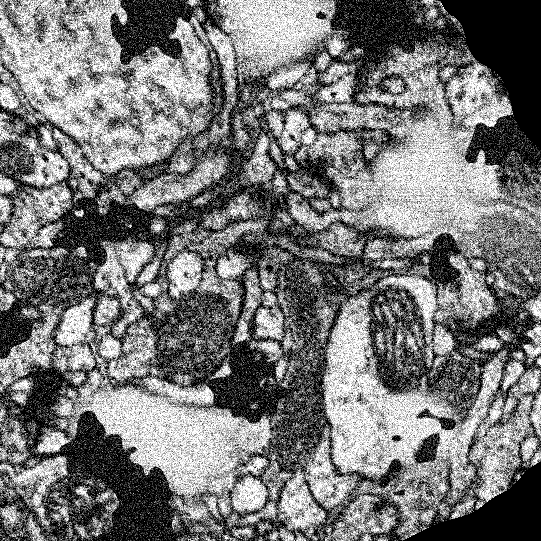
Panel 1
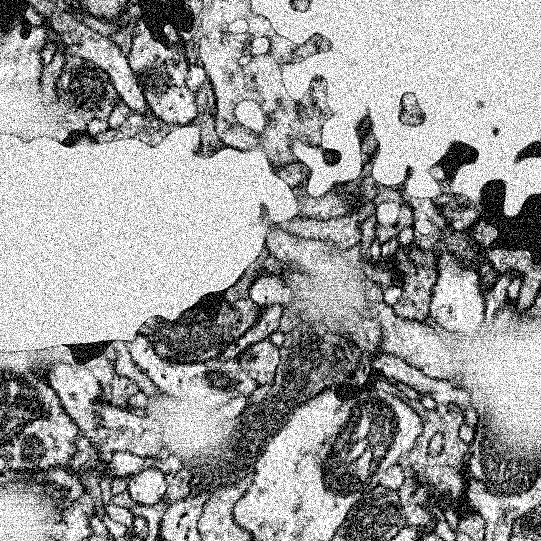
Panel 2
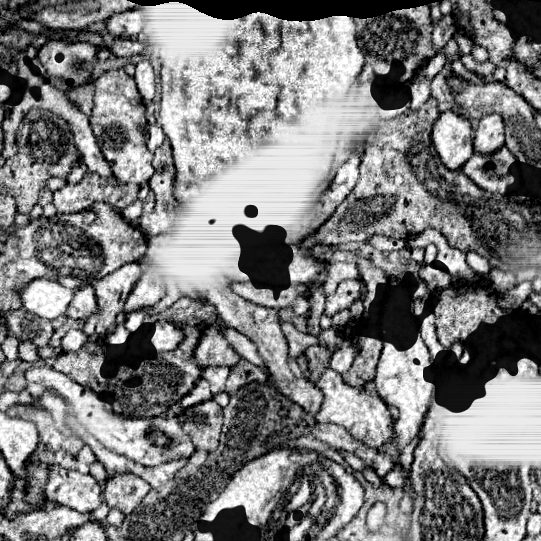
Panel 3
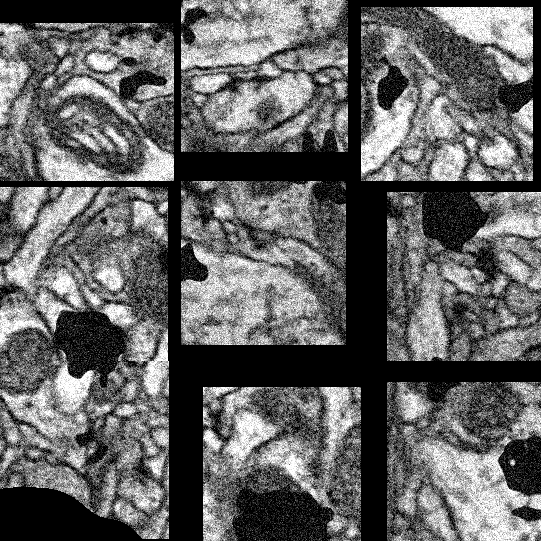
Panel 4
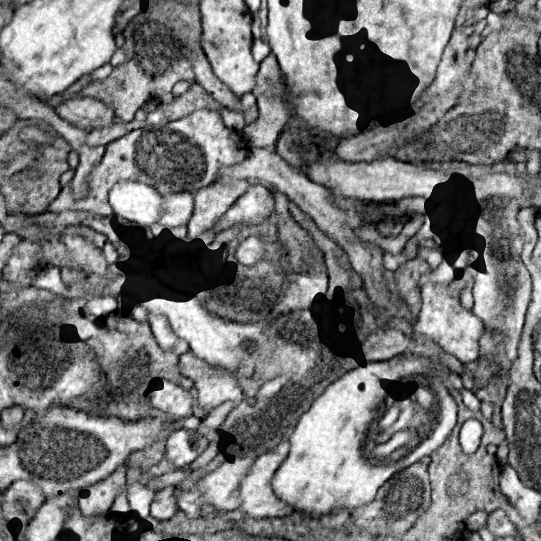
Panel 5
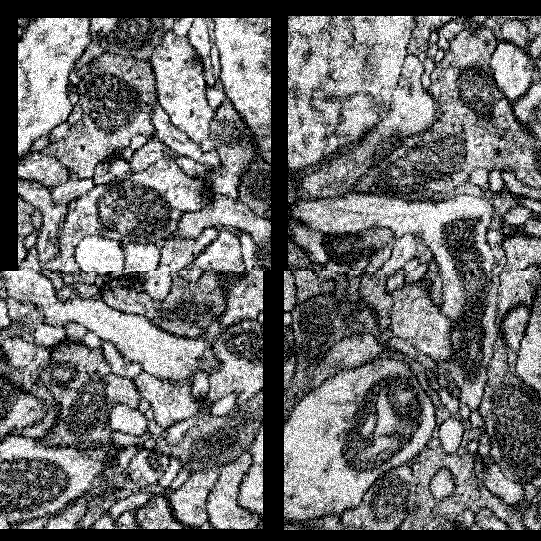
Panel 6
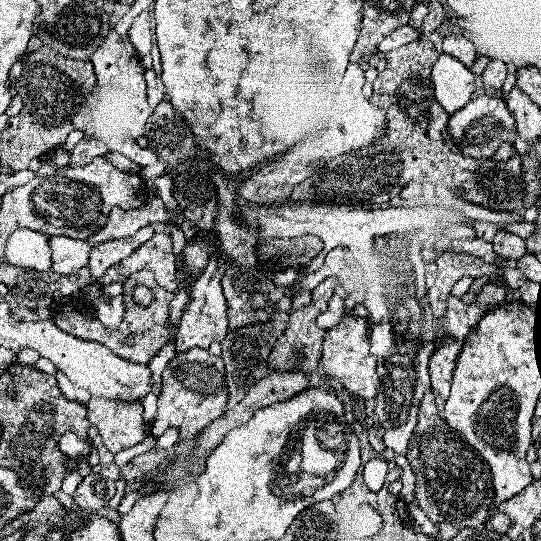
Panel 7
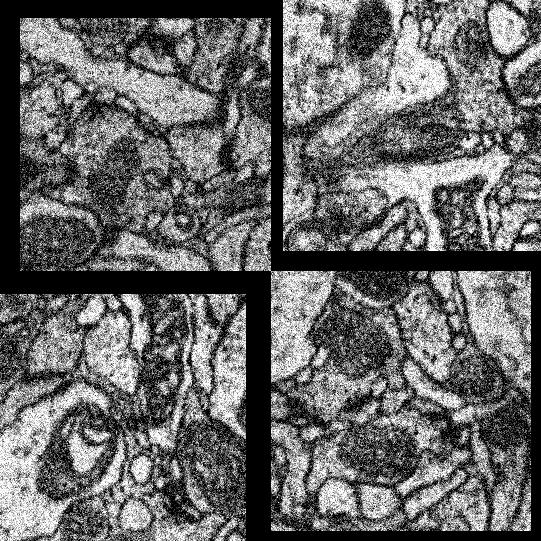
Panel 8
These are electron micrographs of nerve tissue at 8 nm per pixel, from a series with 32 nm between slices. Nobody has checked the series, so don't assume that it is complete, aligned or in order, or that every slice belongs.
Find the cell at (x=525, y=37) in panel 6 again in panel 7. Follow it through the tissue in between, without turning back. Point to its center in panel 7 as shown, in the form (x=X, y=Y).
(x=458, y=45)

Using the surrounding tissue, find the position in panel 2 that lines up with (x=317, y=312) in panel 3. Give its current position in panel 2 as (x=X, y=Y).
(x=367, y=244)

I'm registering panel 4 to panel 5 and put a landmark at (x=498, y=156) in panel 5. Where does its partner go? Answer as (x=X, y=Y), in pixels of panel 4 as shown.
(x=395, y=223)

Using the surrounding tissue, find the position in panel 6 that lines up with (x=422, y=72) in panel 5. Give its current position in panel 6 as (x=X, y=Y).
(x=377, y=103)

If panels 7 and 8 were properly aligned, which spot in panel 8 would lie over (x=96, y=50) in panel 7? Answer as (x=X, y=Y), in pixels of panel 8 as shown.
(x=398, y=297)

